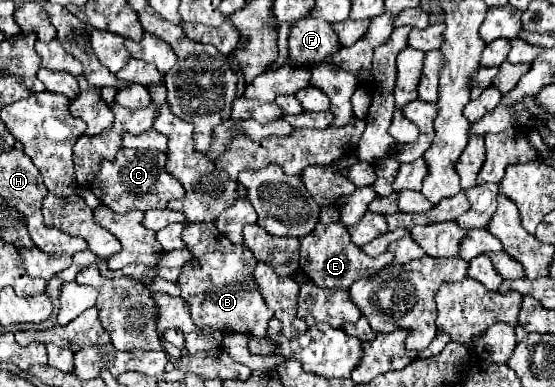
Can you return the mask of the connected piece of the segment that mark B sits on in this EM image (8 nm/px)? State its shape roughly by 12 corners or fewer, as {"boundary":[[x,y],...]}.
{"boundary":[[187,222],[177,278],[199,328],[263,338],[257,260],[213,222]]}

